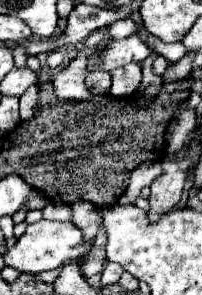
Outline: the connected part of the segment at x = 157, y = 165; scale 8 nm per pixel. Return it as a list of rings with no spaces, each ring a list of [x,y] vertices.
[[[142,162],[136,166],[130,174],[130,184],[126,192],[120,196],[118,202],[122,204],[134,204],[134,196],[140,194],[140,190],[148,184],[152,184],[162,174],[162,162]]]

